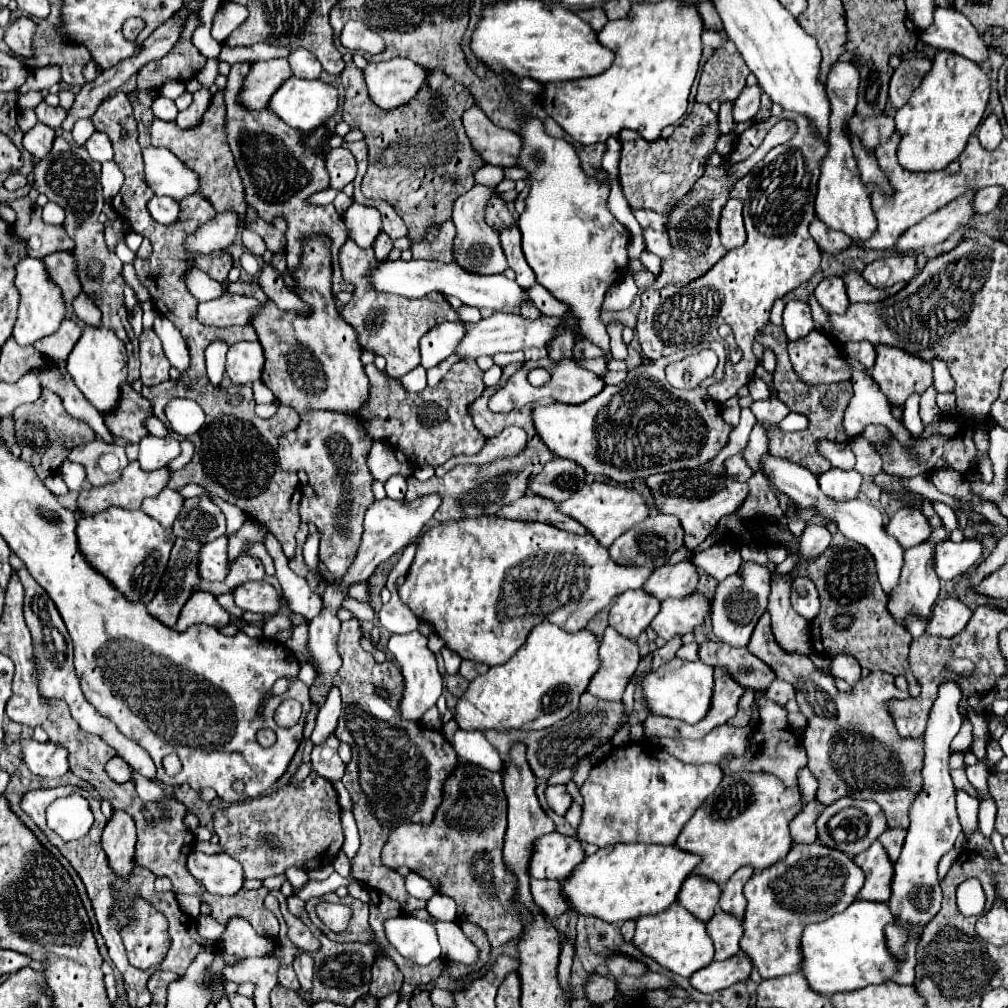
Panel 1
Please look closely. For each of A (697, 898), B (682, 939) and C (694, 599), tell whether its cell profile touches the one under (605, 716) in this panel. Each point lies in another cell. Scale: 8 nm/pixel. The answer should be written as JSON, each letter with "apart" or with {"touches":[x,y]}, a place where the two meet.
{"A":"apart","B":"apart","C":"apart"}

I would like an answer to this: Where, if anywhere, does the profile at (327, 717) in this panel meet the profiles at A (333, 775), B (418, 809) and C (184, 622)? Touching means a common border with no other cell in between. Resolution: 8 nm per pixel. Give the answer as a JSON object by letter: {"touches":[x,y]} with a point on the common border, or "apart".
{"A":{"touches":[325,738]},"B":{"touches":[341,705]},"C":"apart"}

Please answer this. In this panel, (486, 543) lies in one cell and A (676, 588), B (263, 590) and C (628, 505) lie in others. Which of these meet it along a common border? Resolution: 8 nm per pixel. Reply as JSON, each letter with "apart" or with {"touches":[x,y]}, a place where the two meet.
{"A":{"touches":[649,576]},"B":"apart","C":{"touches":[598,541]}}

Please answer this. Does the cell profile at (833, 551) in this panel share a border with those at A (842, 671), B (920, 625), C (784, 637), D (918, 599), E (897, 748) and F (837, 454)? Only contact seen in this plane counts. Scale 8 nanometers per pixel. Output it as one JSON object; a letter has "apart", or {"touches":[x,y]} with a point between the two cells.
{"A":{"touches":[850,654]},"B":{"touches":[907,631]},"C":{"touches":[810,637]},"D":{"touches":[891,612]},"E":{"touches":[884,671]},"F":"apart"}

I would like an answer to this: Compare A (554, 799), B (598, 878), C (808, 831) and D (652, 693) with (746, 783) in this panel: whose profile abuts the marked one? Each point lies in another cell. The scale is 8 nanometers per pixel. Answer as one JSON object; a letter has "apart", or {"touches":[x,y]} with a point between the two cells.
{"A":"apart","B":{"touches":[693,853]},"C":{"touches":[791,821]},"D":"apart"}

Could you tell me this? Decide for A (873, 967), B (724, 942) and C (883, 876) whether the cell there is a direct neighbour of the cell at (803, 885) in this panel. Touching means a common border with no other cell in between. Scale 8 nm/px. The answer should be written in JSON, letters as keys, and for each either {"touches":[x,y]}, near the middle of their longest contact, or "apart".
{"A":{"touches":[817,922]},"B":{"touches":[741,936]},"C":{"touches":[863,873]}}

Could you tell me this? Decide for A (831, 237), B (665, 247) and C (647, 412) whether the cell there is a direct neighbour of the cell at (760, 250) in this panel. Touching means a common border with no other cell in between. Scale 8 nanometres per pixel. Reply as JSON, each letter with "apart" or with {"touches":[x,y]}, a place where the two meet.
{"A":{"touches":[813,237]},"B":"apart","C":{"touches":[715,401]}}

